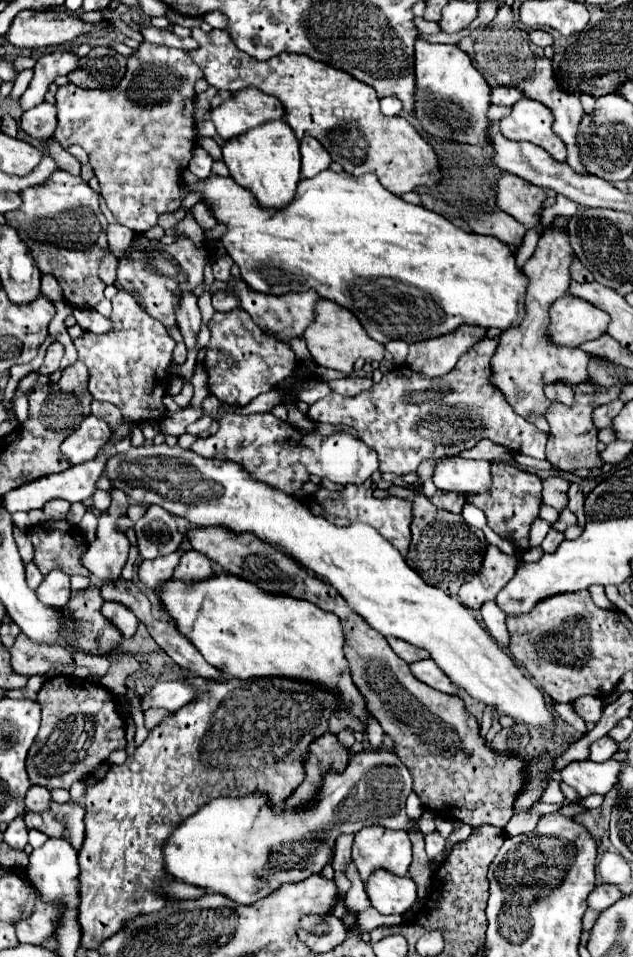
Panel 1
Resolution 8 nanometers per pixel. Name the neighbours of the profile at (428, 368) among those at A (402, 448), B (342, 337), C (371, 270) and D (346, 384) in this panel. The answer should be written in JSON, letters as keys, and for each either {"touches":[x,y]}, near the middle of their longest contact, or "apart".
{"A":{"touches":[451,369]},"B":"apart","C":{"touches":[449,333]},"D":"apart"}

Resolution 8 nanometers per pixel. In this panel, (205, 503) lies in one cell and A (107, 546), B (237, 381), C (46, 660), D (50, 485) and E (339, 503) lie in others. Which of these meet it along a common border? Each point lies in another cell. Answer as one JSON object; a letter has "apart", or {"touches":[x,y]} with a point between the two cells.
{"A":{"touches":[125,493]},"B":"apart","C":"apart","D":{"touches":[108,462]},"E":{"touches":[353,523]}}

